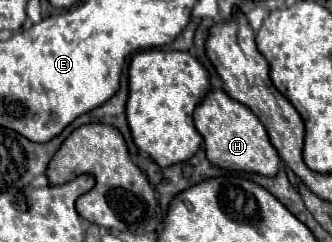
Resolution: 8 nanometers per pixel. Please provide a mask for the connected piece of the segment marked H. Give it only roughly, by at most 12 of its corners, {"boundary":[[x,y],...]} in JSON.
{"boundary":[[209,90],[193,120],[211,164],[275,176],[259,118]]}

